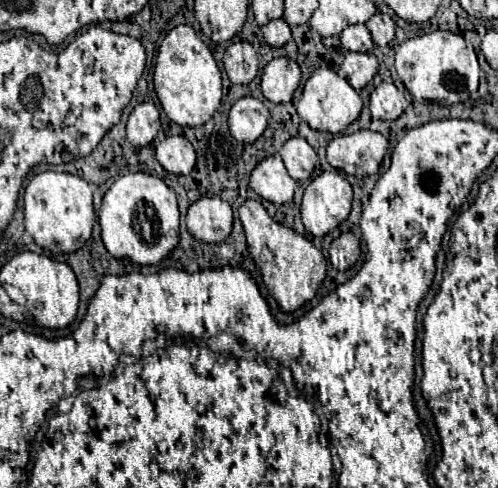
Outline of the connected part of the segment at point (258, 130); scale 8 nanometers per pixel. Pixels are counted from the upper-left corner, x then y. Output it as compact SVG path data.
M243 96L229 110L229 132L241 144L253 144L269 126L267 106L251 96Z

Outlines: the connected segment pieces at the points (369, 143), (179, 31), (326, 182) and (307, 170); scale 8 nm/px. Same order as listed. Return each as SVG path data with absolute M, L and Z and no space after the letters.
M357 130L353 134L335 136L327 146L327 162L351 176L377 174L389 142L383 134L373 130Z
M187 24L175 26L161 42L153 82L165 114L179 126L203 126L221 104L221 72L217 62L199 34Z
M323 172L307 186L301 204L301 218L307 232L325 236L333 232L351 212L353 190L341 172Z
M305 138L287 140L279 154L281 154L283 164L293 180L303 182L303 180L311 178L317 158L315 158L315 150L307 144Z

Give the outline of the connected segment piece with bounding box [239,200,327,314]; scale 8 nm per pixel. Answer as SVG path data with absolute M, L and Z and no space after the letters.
M245 200L239 208L239 218L247 234L249 256L257 264L269 294L277 300L281 312L295 312L305 302L313 300L327 270L325 256L307 238L291 228L281 228L261 206L259 200Z

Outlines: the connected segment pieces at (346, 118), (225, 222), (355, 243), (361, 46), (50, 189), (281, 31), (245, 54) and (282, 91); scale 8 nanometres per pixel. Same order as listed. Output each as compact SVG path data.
M319 68L311 74L311 78L307 80L301 100L297 104L297 114L299 118L309 124L313 130L319 132L331 132L331 134L339 134L343 132L353 120L359 118L363 108L361 96L359 92L355 92L349 82L345 82L345 78L337 76L333 70L329 68Z
M205 196L189 206L187 212L187 230L201 242L219 244L233 230L233 212L227 202L219 196Z
M345 232L341 234L339 238L335 238L331 242L331 248L329 248L329 260L331 260L331 266L339 272L355 266L355 262L359 260L361 256L361 250L359 250L359 240L351 234L351 232Z
M353 24L341 32L341 46L349 52L371 52L375 44L365 24Z
M41 172L25 188L25 230L51 254L77 252L93 232L95 210L91 184L67 172Z
M283 18L271 20L269 24L265 24L261 28L261 32L263 32L265 42L271 48L281 48L281 46L285 46L291 40L291 30L289 30L289 26L287 26L287 22Z
M233 42L223 56L223 66L233 84L249 84L259 70L257 52L249 42Z
M281 56L273 58L261 74L261 90L271 102L291 102L293 92L299 88L301 70L297 62Z

